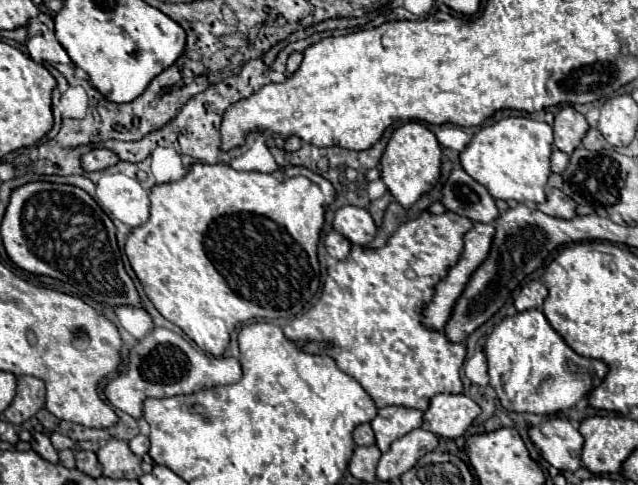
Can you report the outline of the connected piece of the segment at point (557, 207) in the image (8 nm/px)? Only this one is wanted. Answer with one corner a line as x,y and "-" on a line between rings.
549,189
547,201
543,205
539,205
539,211
547,213
551,217
559,217
559,219
573,219
575,207
577,207
577,203
571,197
567,197
561,189

